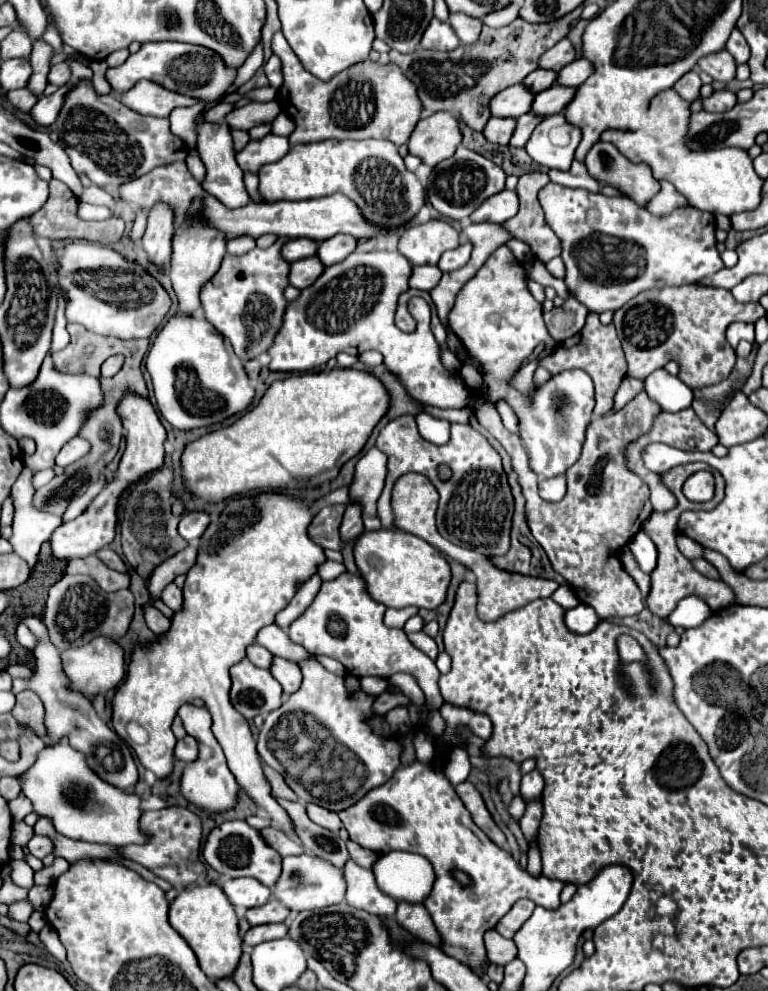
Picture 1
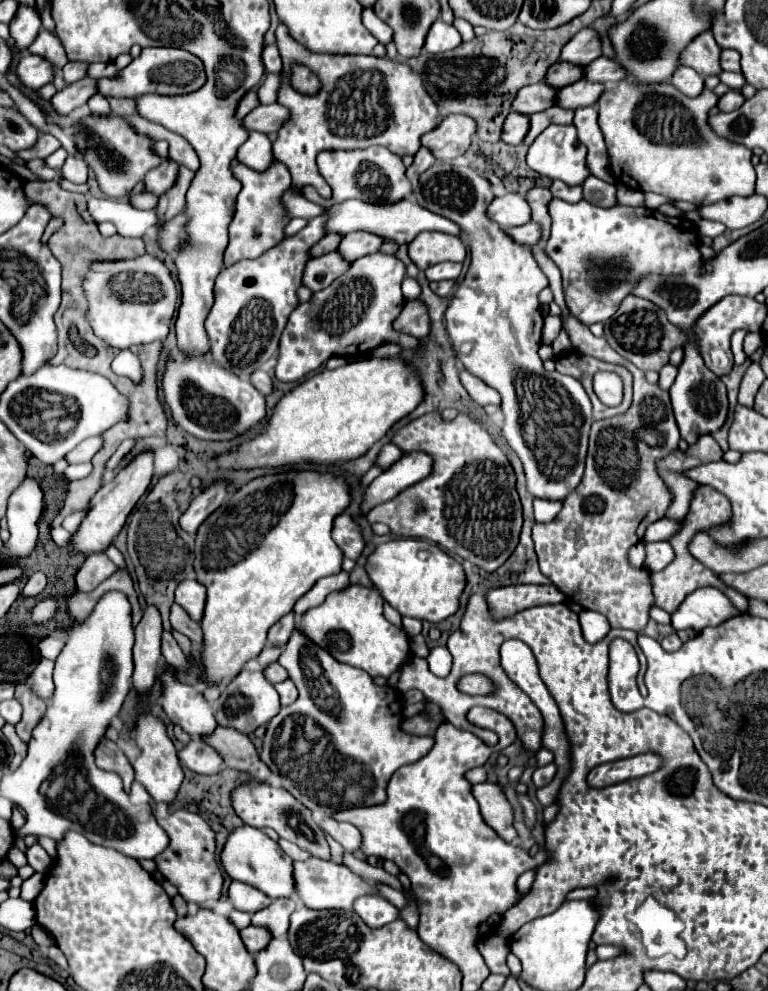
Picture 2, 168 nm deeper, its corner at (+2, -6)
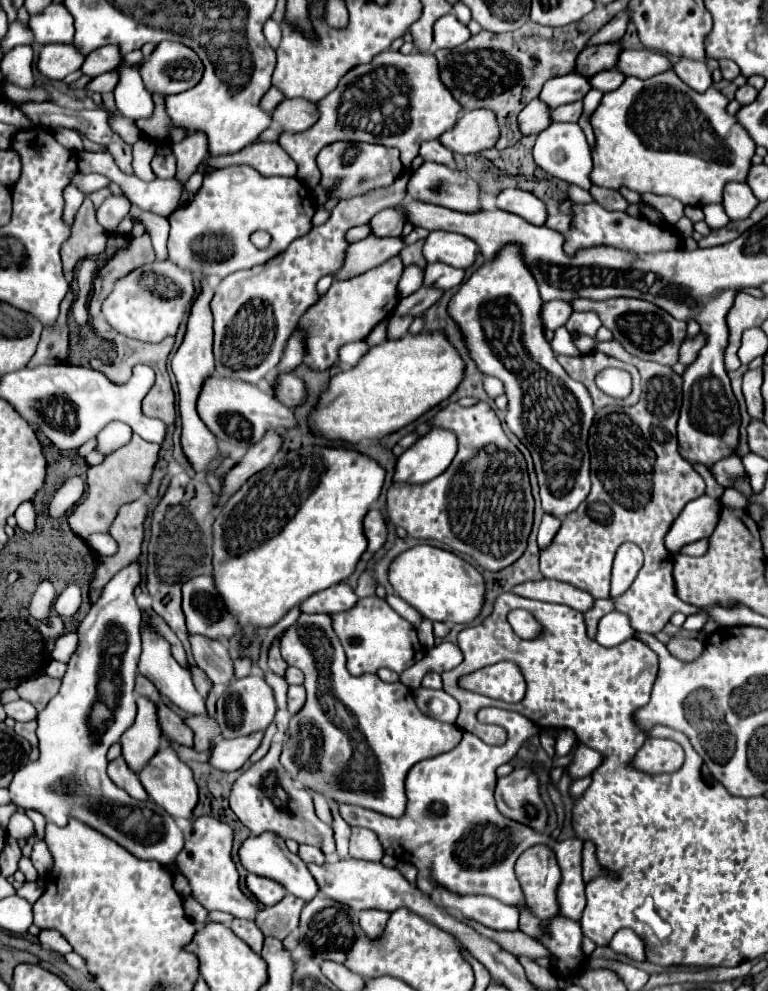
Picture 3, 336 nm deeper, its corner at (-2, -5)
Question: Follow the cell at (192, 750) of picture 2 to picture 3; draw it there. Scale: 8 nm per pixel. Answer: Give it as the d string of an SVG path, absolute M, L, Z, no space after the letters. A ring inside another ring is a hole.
M256 731L248 737L240 737L240 739L220 739L214 747L214 751L210 753L208 763L220 771L236 771L240 769L248 757L260 747L264 737L264 731Z

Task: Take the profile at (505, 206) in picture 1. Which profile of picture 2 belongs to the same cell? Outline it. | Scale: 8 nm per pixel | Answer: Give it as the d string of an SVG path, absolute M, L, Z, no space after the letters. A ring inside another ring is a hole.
M504 194L490 202L488 218L502 228L522 226L530 220L530 208L520 194Z

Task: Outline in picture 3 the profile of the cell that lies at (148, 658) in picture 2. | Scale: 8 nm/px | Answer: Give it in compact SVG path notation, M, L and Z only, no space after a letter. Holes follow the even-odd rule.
M138 697L138 715L128 731L120 739L122 757L134 773L140 773L144 765L160 749L160 729L156 727L156 707L148 699Z

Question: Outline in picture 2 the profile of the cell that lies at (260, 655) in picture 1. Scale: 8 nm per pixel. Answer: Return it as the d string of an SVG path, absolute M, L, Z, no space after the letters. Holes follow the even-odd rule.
M278 662L268 664L262 672L264 672L264 676L266 676L266 680L268 680L270 684L276 684L276 682L282 682L282 680L288 678L288 672L286 672Z

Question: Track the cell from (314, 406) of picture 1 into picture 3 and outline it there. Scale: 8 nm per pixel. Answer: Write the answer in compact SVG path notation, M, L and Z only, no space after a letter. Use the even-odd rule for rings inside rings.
M422 331L416 335L406 333L400 339L388 339L386 343L372 347L356 367L342 371L330 379L330 385L322 393L318 407L310 413L310 421L318 435L350 443L360 443L364 439L376 439L380 435L394 433L448 399L464 381L464 367L466 365L458 349L442 331Z

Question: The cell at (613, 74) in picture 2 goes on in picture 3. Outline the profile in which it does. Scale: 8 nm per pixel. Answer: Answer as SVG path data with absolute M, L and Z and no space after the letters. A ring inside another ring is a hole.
M628 49L620 53L618 69L624 75L634 75L638 79L648 79L652 75L672 69L670 59L664 53L652 49Z

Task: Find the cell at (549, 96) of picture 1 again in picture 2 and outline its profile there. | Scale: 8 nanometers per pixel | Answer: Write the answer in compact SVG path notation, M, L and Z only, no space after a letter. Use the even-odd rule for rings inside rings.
M578 80L556 92L556 106L564 110L578 110L598 102L604 92L604 84L592 84L588 80Z

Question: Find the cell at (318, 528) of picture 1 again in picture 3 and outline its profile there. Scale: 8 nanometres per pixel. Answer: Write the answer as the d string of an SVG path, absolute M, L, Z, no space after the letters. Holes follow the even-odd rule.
M370 509L366 519L364 519L364 531L368 537L368 551L376 553L388 537L388 529L386 529L386 519L382 515L380 509Z

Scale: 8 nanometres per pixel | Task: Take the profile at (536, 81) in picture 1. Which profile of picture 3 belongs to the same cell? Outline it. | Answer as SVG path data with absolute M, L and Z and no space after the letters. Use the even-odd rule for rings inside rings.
M618 41L616 43L602 43L602 45L588 45L578 55L576 71L582 73L582 75L592 77L598 71L612 69L612 67L616 67L620 51L622 51L622 45Z

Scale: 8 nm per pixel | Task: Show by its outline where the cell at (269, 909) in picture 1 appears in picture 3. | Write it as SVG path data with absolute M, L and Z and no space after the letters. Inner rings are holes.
M286 895L280 903L272 905L272 907L264 907L258 917L256 917L256 925L264 935L272 935L276 939L284 939L290 931L294 931L298 927L298 919L300 919L300 911L304 907L306 901L294 897L294 895Z

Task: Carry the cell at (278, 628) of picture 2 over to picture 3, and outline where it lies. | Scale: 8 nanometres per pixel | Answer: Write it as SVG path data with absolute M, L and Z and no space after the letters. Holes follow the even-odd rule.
M274 645L274 647L270 647L270 653L268 653L268 663L266 663L266 667L274 673L274 675L280 675L280 677L284 677L284 673L286 673L286 669L288 669L288 663L282 659L282 655L280 655L280 649Z

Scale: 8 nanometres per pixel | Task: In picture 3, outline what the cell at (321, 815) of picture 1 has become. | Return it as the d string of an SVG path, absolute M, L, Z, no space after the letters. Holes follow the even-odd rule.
M352 827L350 857L378 863L382 859L382 855L384 855L384 849L372 831L366 831L362 827Z

